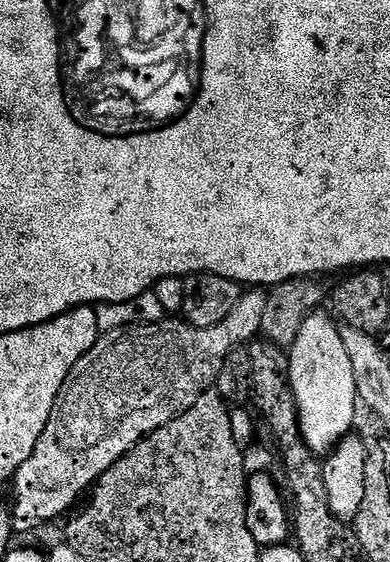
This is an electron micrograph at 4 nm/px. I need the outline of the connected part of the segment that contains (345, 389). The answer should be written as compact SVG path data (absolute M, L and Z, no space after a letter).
M315 311L308 318L308 335L294 340L289 346L290 358L290 390L294 392L296 407L298 408L298 427L302 438L308 447L317 455L325 455L355 428L356 412L354 405L359 404L356 391L356 379L352 375L352 359L348 359L348 351L344 348L344 339L338 334L339 326L329 312Z

